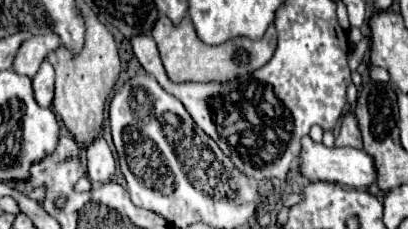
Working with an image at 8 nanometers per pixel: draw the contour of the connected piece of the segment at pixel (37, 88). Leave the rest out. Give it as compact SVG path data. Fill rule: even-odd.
M43 61L37 75L33 77L35 99L41 107L51 107L51 103L53 103L53 79L55 79L55 73L53 73L51 63Z

